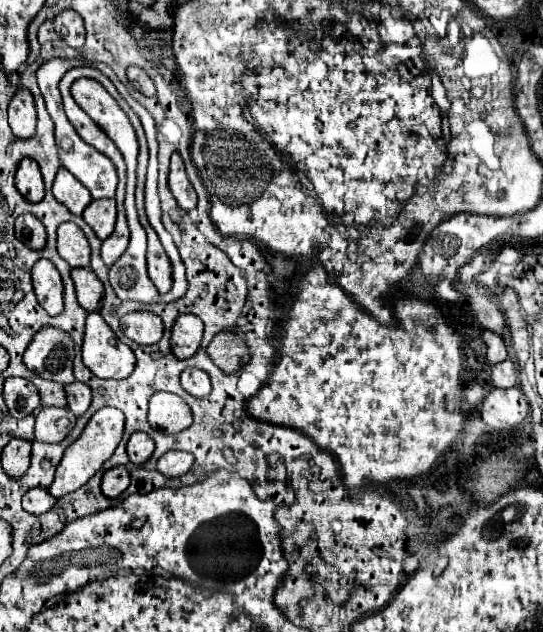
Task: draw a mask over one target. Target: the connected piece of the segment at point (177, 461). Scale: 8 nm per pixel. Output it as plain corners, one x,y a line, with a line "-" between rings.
167,451
157,461
157,471
165,477
181,477
193,465
193,455
187,451

